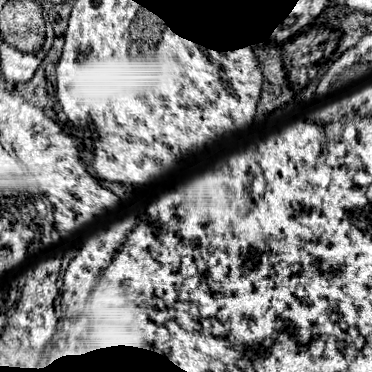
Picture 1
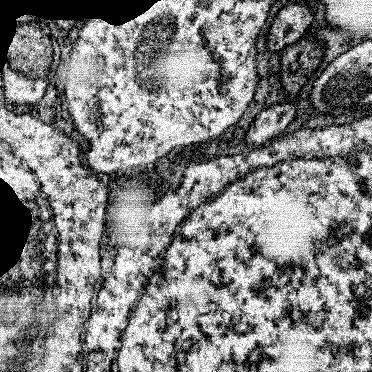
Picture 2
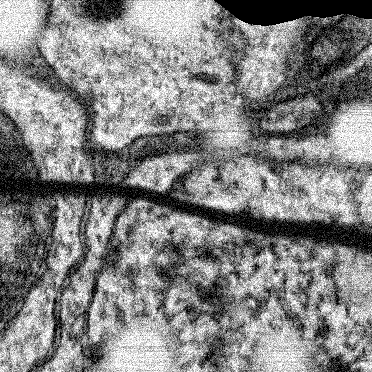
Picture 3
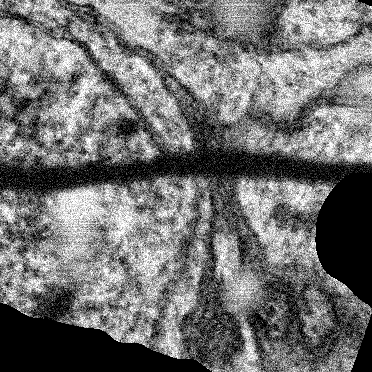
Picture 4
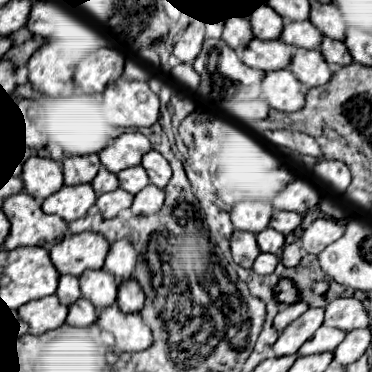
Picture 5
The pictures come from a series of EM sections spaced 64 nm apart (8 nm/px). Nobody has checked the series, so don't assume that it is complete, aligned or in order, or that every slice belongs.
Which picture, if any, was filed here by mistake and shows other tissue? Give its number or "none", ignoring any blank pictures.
5

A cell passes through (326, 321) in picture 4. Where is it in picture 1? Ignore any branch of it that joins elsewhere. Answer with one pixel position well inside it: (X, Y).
(301, 7)

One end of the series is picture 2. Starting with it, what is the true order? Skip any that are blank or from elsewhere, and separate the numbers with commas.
2, 1, 4, 3

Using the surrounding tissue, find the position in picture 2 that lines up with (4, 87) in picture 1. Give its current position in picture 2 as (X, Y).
(12, 103)

